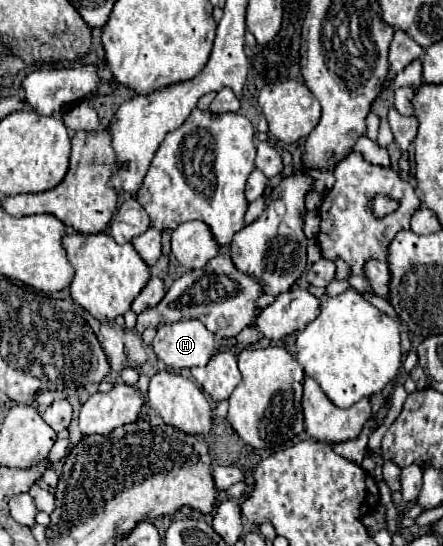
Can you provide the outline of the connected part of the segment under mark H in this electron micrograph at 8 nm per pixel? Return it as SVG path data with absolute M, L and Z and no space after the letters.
M198 319L178 321L158 329L152 349L172 369L204 367L214 355L214 335Z

